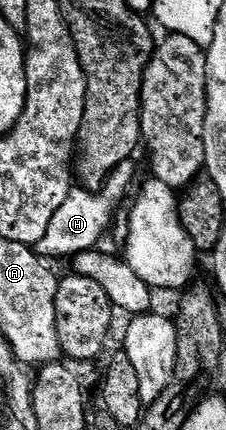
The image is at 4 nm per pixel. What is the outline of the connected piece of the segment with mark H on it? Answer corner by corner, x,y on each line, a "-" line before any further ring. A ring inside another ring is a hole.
130,157
120,162
120,165
116,166
109,175
106,187
100,192
90,192
81,186
71,187
63,205
56,210
47,233
34,246
35,252
43,259
52,260
52,258
73,258
80,253
95,249
105,232
107,235
115,219
115,217
113,218
114,212
136,178
138,172
136,161
135,157

